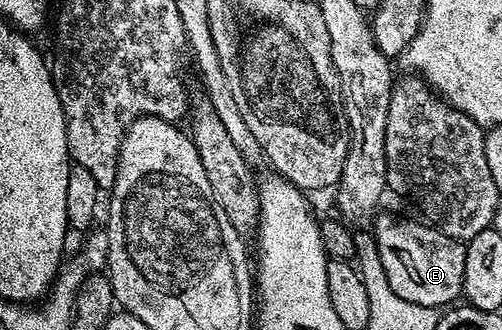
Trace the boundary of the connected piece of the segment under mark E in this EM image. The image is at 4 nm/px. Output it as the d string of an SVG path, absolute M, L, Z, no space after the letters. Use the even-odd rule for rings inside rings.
M387 223L373 236L373 242L379 247L385 277L397 297L405 297L413 305L443 309L463 294L467 249L438 227L423 223Z

